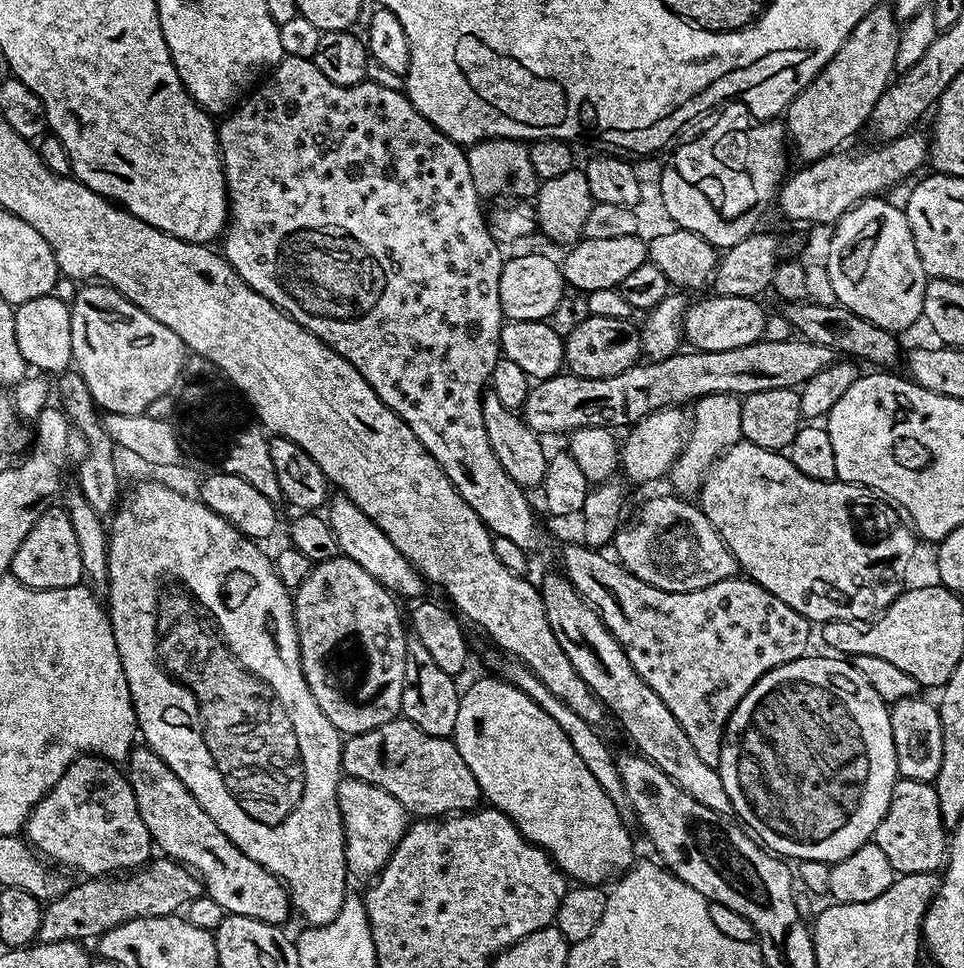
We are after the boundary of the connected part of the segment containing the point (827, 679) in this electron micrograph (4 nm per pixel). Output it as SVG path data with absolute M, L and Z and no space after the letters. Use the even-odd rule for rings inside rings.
M805 654L794 662L770 670L744 695L742 702L738 702L738 706L732 712L732 717L728 720L728 727L724 729L724 745L718 771L722 778L722 786L726 786L726 794L730 794L732 812L739 817L743 827L763 847L792 862L817 860L831 866L842 858L854 854L854 850L858 850L875 837L876 828L882 822L882 818L890 806L890 794L898 779L898 773L889 705L885 704L882 698L878 698L874 686L870 686L870 682L866 682L866 678L862 678L862 674L858 674L858 670L847 659L837 658L832 654L827 654L828 656L812 655Z

